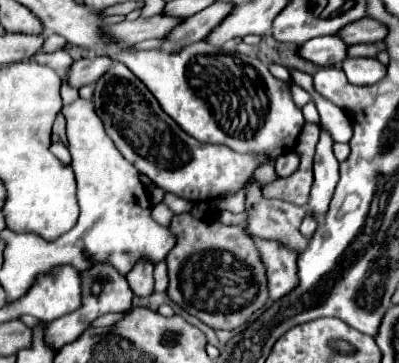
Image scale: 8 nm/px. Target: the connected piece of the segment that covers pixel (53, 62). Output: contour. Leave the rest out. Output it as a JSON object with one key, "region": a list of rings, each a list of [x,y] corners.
{"region":[[[57,50],[57,52],[51,52],[51,54],[39,54],[37,56],[37,62],[41,64],[45,64],[45,66],[49,66],[49,68],[53,68],[53,70],[57,70],[59,74],[63,74],[71,64],[73,64],[73,60],[71,60],[71,56],[67,54],[66,50]]]}

